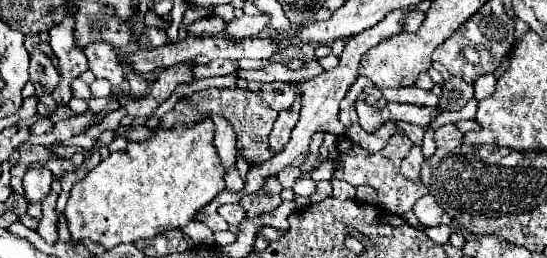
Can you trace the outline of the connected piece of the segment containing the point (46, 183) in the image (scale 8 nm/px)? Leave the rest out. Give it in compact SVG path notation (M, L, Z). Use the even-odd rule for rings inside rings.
M37 166L33 170L27 170L27 174L23 176L23 188L25 188L25 200L29 204L33 202L41 202L49 190L51 190L51 182L53 182L53 174L49 170L45 170L45 166Z

